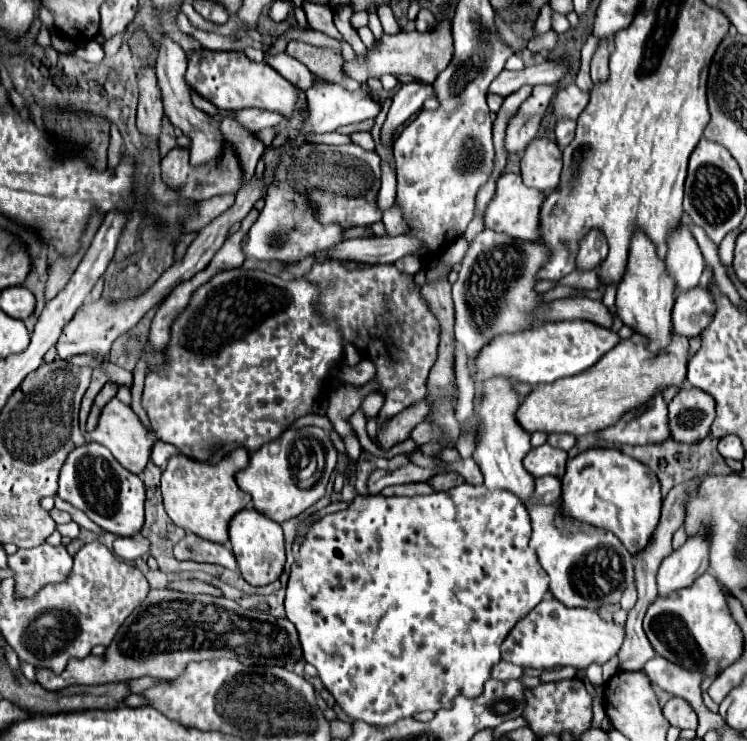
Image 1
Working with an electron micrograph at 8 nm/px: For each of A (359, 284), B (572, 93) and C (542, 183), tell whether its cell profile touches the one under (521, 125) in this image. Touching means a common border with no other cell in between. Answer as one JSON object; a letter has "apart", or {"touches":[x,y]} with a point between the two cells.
{"A":"apart","B":{"touches":[554,94]},"C":{"touches":[527,146]}}

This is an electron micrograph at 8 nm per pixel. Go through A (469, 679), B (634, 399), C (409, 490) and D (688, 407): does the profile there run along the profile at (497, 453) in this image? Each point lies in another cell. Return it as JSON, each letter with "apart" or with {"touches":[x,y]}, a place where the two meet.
{"A":{"touches":[505,490]},"B":{"touches":[517,421]},"C":"apart","D":"apart"}

